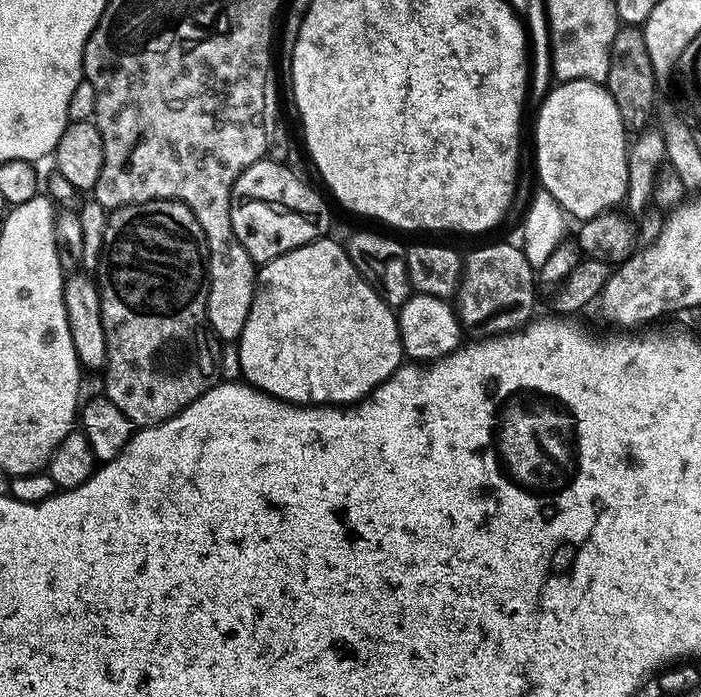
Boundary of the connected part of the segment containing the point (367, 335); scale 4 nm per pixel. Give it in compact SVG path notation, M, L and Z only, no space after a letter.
M321 238L306 246L298 246L259 269L256 277L256 297L252 299L250 314L246 318L246 326L238 343L243 379L258 391L270 394L279 400L289 400L291 404L297 406L351 406L370 395L382 381L391 380L405 359L404 347L400 345L400 321L397 313L372 289L366 278L358 274L354 262L350 262L347 247L343 243L335 244L332 238Z

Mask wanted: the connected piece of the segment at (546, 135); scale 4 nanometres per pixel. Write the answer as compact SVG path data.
M566 80L557 83L549 92L536 116L536 172L540 175L539 187L549 191L569 217L577 216L583 222L607 212L625 201L628 195L629 137L614 106L614 98L604 84L589 80Z

